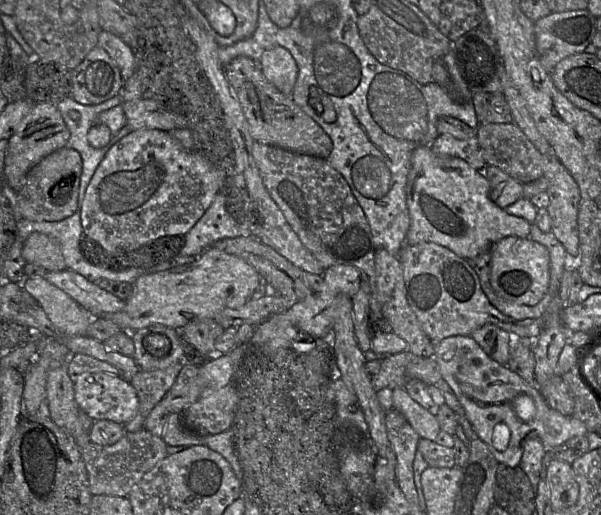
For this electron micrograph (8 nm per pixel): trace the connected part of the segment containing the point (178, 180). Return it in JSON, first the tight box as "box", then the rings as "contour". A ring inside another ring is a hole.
{"box":[81,131,226,253],"contour":[[[131,131],[108,150],[87,186],[81,209],[83,232],[110,253],[130,252],[165,236],[186,235],[222,191],[226,177],[203,154],[186,149],[169,132]]]}

